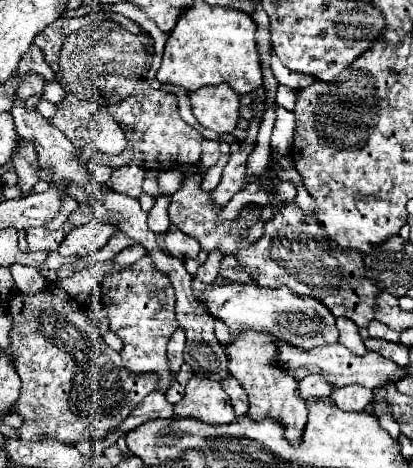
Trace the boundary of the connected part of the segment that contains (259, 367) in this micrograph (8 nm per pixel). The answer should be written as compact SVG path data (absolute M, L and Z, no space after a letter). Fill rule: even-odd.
M243 330L233 336L229 344L223 344L223 350L229 360L229 374L235 376L241 386L249 394L249 416L251 418L277 418L285 428L287 428L287 440L291 444L299 444L301 432L307 422L307 408L305 400L299 398L297 384L299 380L291 374L283 374L283 366L279 366L279 348L277 348L277 338L273 334L257 332L257 330Z

